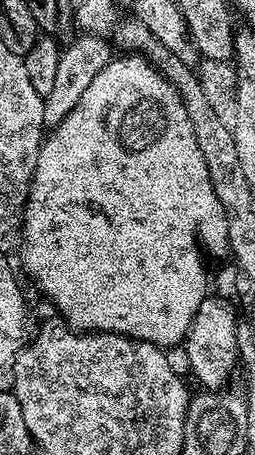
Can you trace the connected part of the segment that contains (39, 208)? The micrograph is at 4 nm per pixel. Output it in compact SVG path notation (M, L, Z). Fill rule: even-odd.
M123 53L112 58L109 65L105 65L105 69L101 69L101 73L97 73L97 77L93 77L93 85L89 85L89 89L85 89L85 93L81 96L81 101L77 101L77 105L65 117L65 121L61 121L59 126L54 128L44 138L39 152L39 161L37 164L37 176L39 175L39 183L32 182L29 187L29 209L24 210L23 222L21 224L21 240L23 239L23 267L29 274L35 278L35 283L51 298L51 303L56 307L58 314L68 327L84 333L110 333L112 335L125 335L128 339L138 339L140 343L154 343L155 346L164 349L171 349L174 343L182 344L187 337L187 330L193 321L193 317L197 313L197 309L201 305L203 299L209 295L209 274L203 268L203 255L199 252L199 231L198 227L203 227L205 234L211 238L211 243L215 247L224 246L227 237L227 222L225 221L225 211L221 205L221 201L217 201L217 193L213 193L213 185L209 181L209 169L205 169L205 157L201 157L201 149L197 146L197 137L193 137L193 125L189 122L189 113L185 113L185 105L181 101L181 97L177 93L177 89L166 77L159 72L151 63L148 63L144 56L138 53Z

